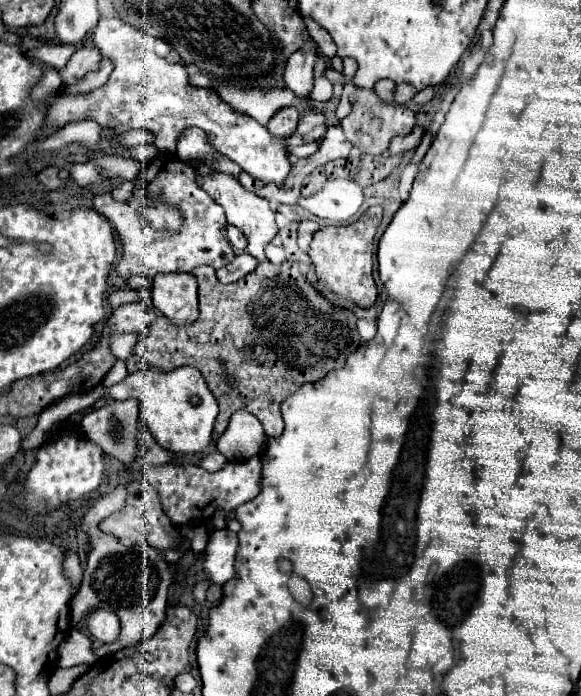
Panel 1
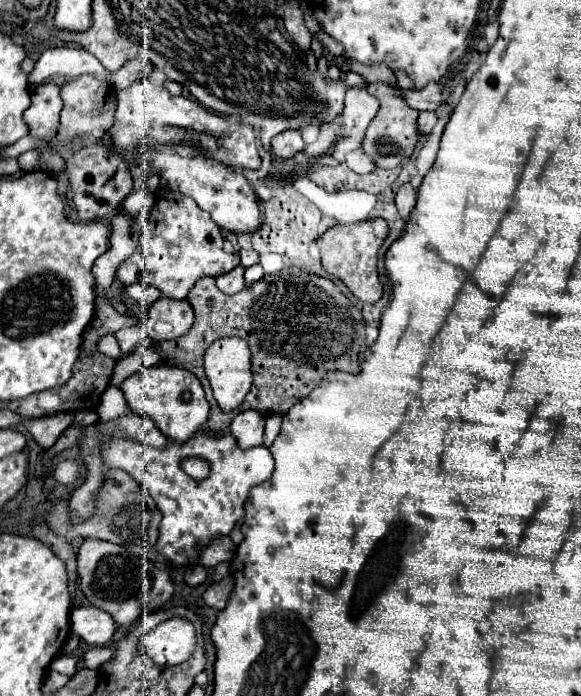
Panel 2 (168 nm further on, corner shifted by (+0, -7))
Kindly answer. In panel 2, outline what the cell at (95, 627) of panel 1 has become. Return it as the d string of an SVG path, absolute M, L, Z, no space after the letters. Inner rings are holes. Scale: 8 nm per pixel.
M79 607L71 611L71 629L77 633L85 643L97 647L105 645L115 635L115 621L109 613L97 607Z

